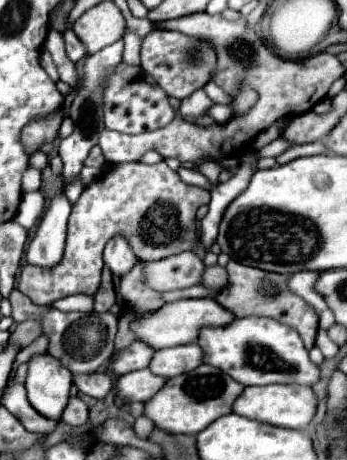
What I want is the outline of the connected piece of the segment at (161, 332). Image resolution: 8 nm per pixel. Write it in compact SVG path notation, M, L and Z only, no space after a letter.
M195 298L195 300L177 300L177 302L163 306L155 314L141 316L133 322L131 328L141 342L147 342L155 350L161 350L161 348L179 346L179 344L191 344L199 338L201 328L205 328L205 326L213 326L213 328L227 326L227 322L231 322L231 320L235 320L233 314L229 314L213 298Z

